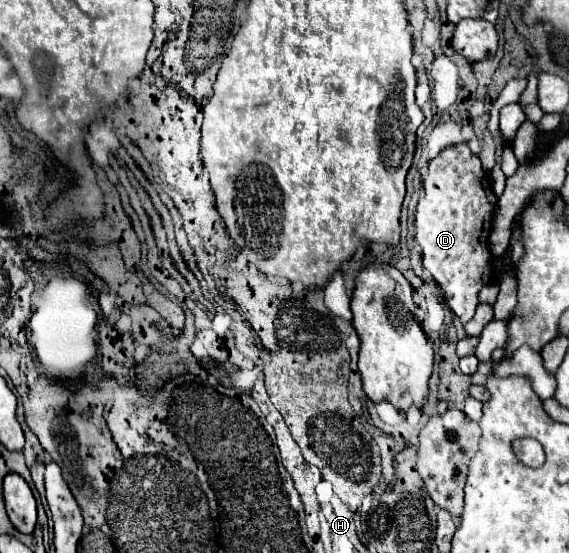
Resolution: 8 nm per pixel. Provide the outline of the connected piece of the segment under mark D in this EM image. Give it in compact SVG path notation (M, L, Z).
M466 144L442 150L432 162L424 182L424 196L416 208L416 240L422 246L424 268L444 292L450 310L466 324L478 306L478 292L494 280L488 236L492 230L496 196L478 156Z

